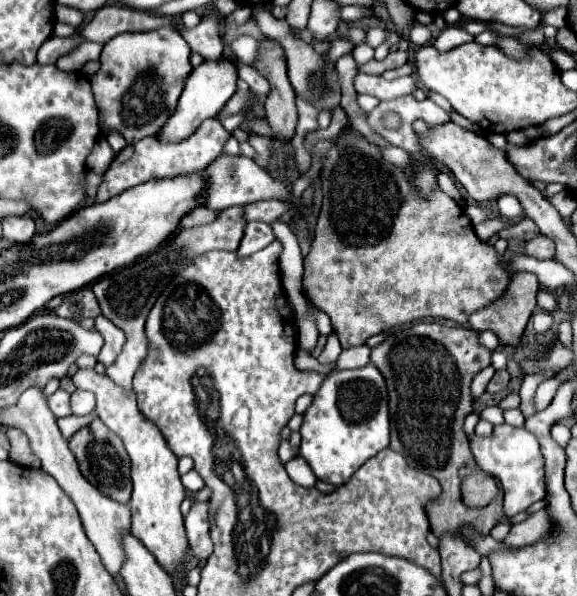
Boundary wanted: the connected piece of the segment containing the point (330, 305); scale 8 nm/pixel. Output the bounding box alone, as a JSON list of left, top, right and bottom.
[304,130,508,348]

